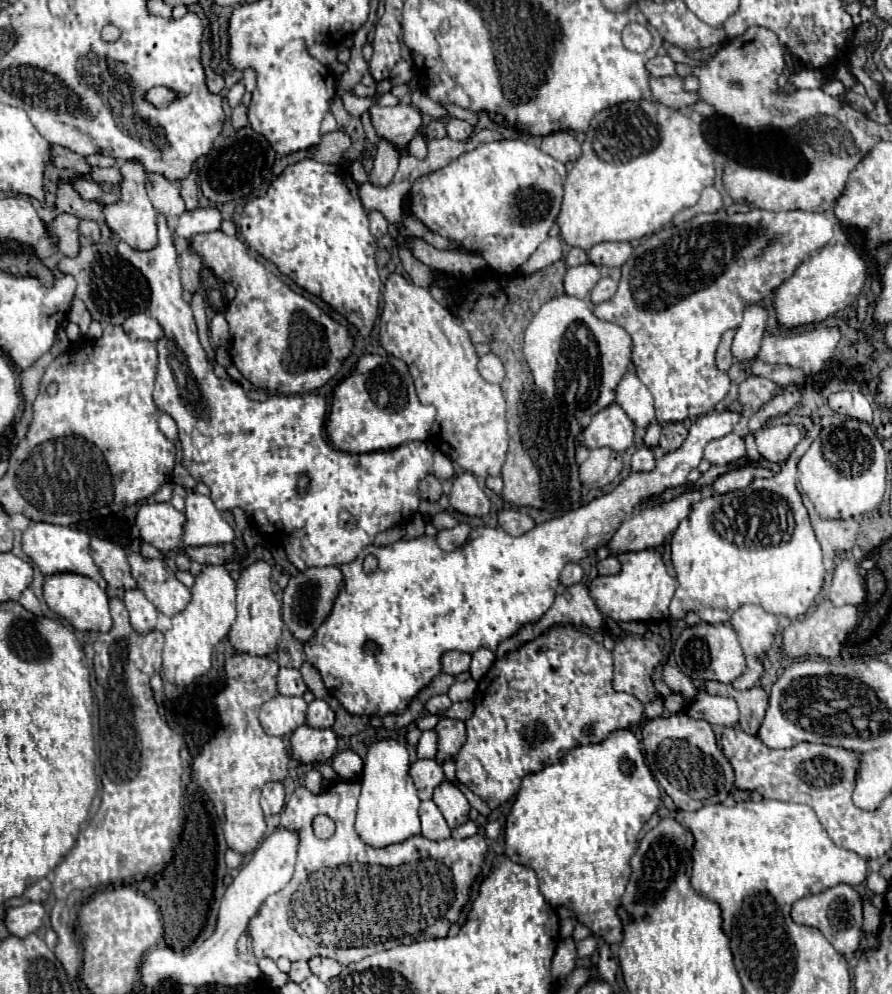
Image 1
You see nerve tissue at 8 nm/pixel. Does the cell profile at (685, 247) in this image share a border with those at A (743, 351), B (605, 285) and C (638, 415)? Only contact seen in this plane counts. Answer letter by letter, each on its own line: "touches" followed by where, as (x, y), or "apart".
A: touches (743, 314)
B: touches (611, 296)
C: touches (647, 389)

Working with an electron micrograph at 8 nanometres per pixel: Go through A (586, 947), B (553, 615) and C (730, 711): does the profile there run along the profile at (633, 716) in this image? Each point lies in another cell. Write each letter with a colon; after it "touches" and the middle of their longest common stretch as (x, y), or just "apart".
A: apart
B: touches (535, 638)
C: apart

